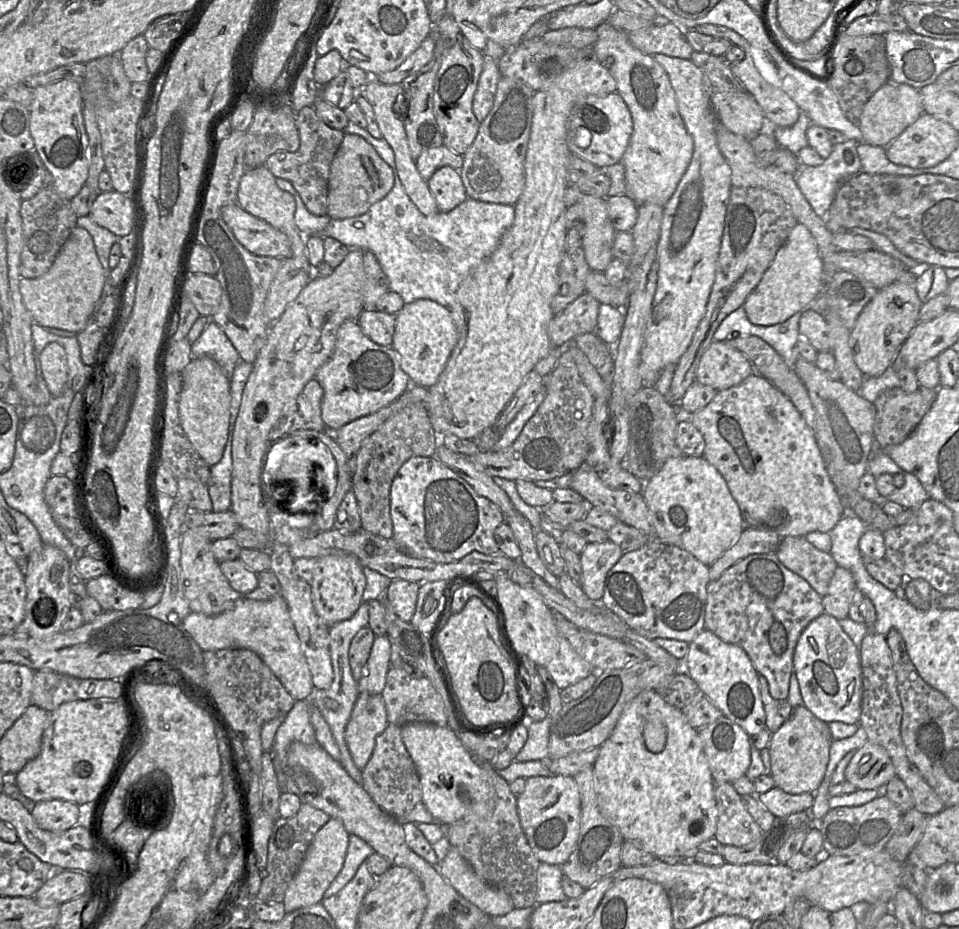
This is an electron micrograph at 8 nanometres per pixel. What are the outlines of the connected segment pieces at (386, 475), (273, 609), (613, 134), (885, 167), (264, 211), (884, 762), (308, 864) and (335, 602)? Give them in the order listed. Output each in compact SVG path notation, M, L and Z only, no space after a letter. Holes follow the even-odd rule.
M424 403L411 404L401 409L363 441L356 457L351 486L357 500L362 529L384 539L392 538L390 488L393 479L408 459L435 456L439 444L440 437L432 427Z
M282 595L268 600L241 596L232 609L215 616L190 612L183 626L203 651L241 648L255 652L295 701L309 699L313 689L311 672Z
M617 92L605 96L588 95L578 98L572 106L568 121L567 145L571 154L591 162L599 169L605 169L621 161L632 133L631 112ZM580 128L585 128L591 135L591 143L587 148L580 148L576 144L575 134Z
M859 142L857 153L861 162L861 171L869 174L889 174L899 176L931 174L929 171L924 171L924 168L913 169L908 166L892 163L886 156L886 147Z
M261 165L254 169L247 169L239 183L237 203L246 212L267 222L288 237L291 244L291 257L295 260L295 263L299 268L308 270L307 272L310 275L311 280L312 278L318 277L318 275L313 275L314 267L309 264L306 254L306 238L309 236L302 234L295 225L294 213L296 204L293 196L290 193L281 190L276 184L275 179L276 177L265 165Z
M867 742L858 749L845 770L845 780L858 790L878 789L896 776L887 752Z
M331 817L318 830L306 851L297 873L286 889L282 902L286 913L321 903L325 891L343 867L348 842L349 834L343 823L337 818Z
M328 555L318 558L314 568L311 597L319 618L328 626L351 618L363 602L366 586L363 567L354 555Z

